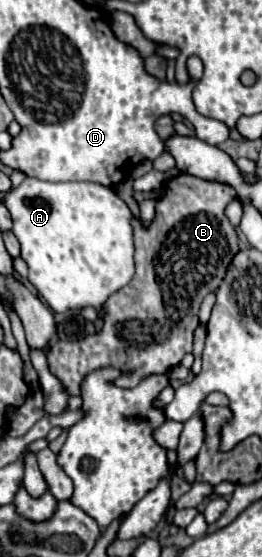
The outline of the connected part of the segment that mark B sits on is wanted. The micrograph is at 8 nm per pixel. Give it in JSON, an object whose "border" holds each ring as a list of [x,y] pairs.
{"border":[[[177,174],[165,182],[165,192],[157,200],[157,214],[149,226],[143,226],[137,218],[131,220],[133,238],[135,238],[135,278],[133,282],[111,294],[107,302],[103,302],[103,328],[87,336],[79,342],[59,340],[45,350],[47,366],[51,374],[61,382],[63,390],[69,396],[79,396],[79,384],[83,376],[101,366],[115,366],[125,372],[131,370],[129,376],[119,378],[121,388],[133,388],[147,374],[167,374],[171,366],[177,366],[181,358],[191,352],[193,330],[197,326],[197,312],[207,292],[215,292],[219,282],[225,276],[225,268],[231,258],[239,252],[239,242],[235,228],[225,218],[225,206],[235,200],[237,194],[231,186],[223,186],[221,182],[207,182],[203,178],[195,178],[191,174]]]}

